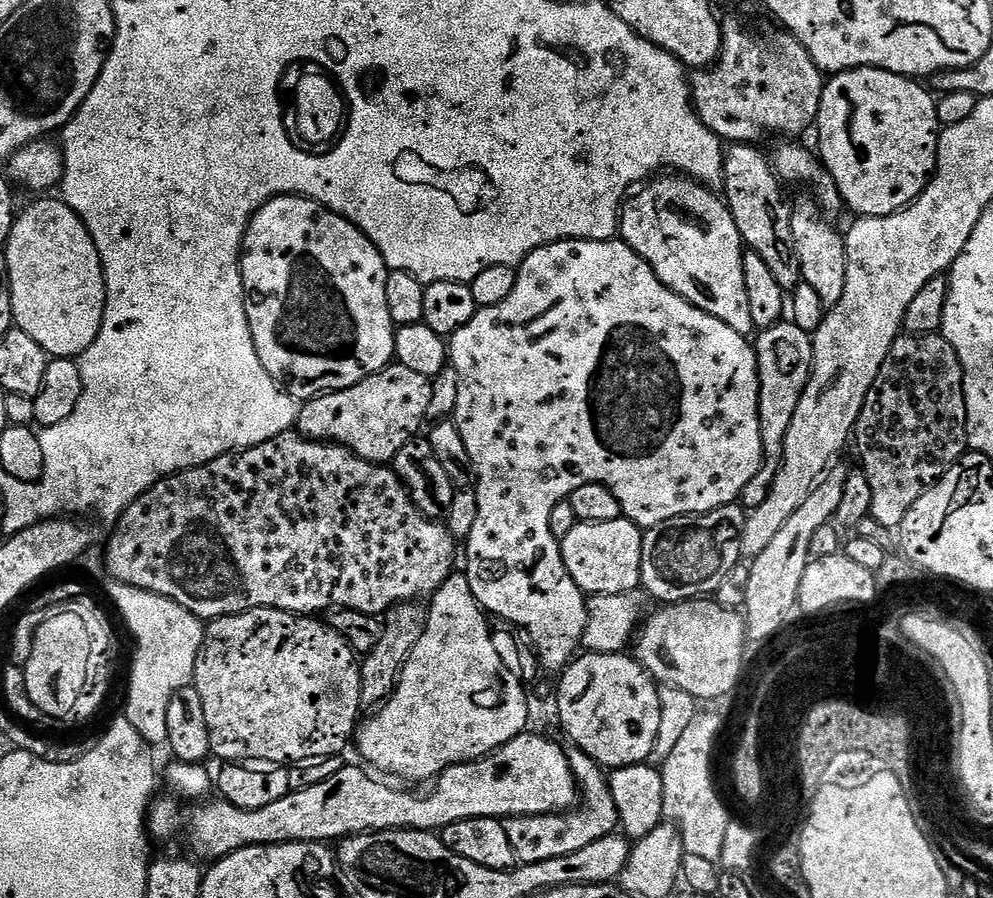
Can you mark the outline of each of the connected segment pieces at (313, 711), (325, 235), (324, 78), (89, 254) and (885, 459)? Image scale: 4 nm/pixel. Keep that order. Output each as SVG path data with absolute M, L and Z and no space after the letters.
M255 608L236 616L221 616L205 627L194 686L202 697L215 759L265 760L291 766L319 756L339 756L347 744L349 747L362 716L360 664L350 645L327 623L318 621L277 608Z
M276 196L273 200L265 202L249 220L244 235L244 247L240 254L240 273L244 283L246 318L250 322L250 334L254 338L254 350L258 350L262 366L266 366L276 383L297 402L313 400L315 396L323 396L325 392L346 390L393 363L396 355L397 325L393 324L390 318L390 306L386 306L386 282L389 271L382 254L378 254L374 242L366 238L361 228L354 227L346 217L339 216L337 212L331 212L326 206L307 200L304 196Z
M296 56L296 60L288 60L284 68L280 68L280 76L276 76L276 108L280 108L280 128L284 128L284 140L300 152L300 156L332 156L332 152L340 152L340 144L348 140L348 128L352 128L352 96L348 96L348 88L344 88L344 80L340 80L340 72L332 72L324 60L312 60L312 56Z
M40 198L37 204L32 204L28 209L21 211L16 217L16 225L12 228L12 233L6 245L6 255L8 258L8 285L12 291L12 318L15 327L21 328L26 334L30 334L30 338L34 338L34 342L38 342L38 346L42 346L42 350L48 352L52 358L78 358L90 347L98 338L98 330L102 326L102 318L104 317L104 307L106 306L106 286L104 285L104 267L98 258L98 250L94 246L94 238L90 238L90 234L86 230L86 226L80 220L80 213L75 212L72 207L65 204L63 199L44 200L48 198Z
M901 334L890 346L874 386L866 394L866 402L856 423L854 444L860 447L864 459L862 470L870 478L871 517L884 527L896 530L910 514L910 506L941 480L969 451L968 415L964 393L964 371L960 368L958 354L942 334L934 336L909 336Z

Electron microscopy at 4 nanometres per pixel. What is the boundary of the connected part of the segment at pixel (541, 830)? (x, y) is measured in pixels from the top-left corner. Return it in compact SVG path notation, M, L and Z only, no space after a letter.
M569 747L567 753L570 770L582 797L582 806L571 812L550 816L507 817L504 829L510 837L510 846L514 846L514 854L519 863L546 862L546 858L562 858L562 854L574 854L574 850L582 850L585 846L590 846L590 842L611 836L620 828L620 815L614 804L614 794L608 785L605 769L578 747Z

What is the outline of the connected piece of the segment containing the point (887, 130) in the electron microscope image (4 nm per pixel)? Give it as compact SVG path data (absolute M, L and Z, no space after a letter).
M853 68L851 72L837 72L825 83L822 102L820 103L820 109L816 115L816 123L814 125L814 133L816 132L817 138L820 139L818 156L823 163L824 169L834 178L834 182L840 191L841 201L850 211L856 212L852 214L855 214L857 217L889 216L898 210L908 207L909 204L914 203L920 197L922 190L926 187L928 181L931 180L932 173L936 170L936 151L938 150L942 126L938 122L938 110L936 109L936 100L933 93L927 87L924 89L920 84L923 83L907 76L899 76L893 72L887 72L881 68Z

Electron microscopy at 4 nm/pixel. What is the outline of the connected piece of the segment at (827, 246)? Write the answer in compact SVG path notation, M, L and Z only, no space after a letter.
M804 195L791 201L794 254L798 254L801 281L818 293L818 298L822 298L825 309L830 309L838 302L842 302L842 293L846 290L844 237L828 225L829 217L825 215L815 199L811 195Z

